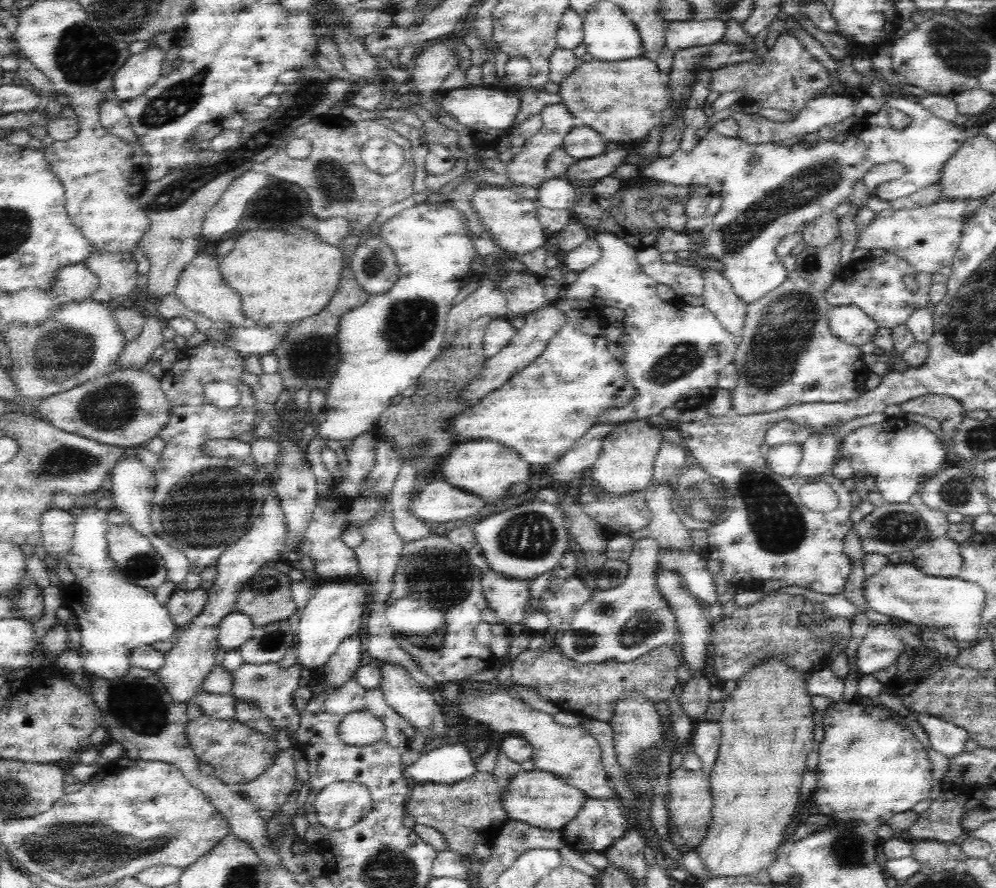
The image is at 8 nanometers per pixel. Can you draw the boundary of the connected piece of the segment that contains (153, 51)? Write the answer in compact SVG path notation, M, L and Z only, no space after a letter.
M155 44L130 56L115 74L112 89L117 100L128 101L146 92L161 78L164 60L164 50Z

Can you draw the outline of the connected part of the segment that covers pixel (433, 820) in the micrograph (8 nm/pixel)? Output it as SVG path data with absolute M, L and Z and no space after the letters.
M477 771L466 780L445 785L418 782L414 786L408 814L418 824L436 828L446 839L449 848L467 858L473 857L474 844L491 845L498 831L510 818L503 809L502 796L493 773Z

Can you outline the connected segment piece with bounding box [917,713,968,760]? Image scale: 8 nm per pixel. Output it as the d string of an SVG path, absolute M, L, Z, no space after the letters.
M924 713L917 714L917 719L928 733L931 748L936 752L940 752L942 756L949 760L964 752L964 745L968 741L968 733L962 727Z

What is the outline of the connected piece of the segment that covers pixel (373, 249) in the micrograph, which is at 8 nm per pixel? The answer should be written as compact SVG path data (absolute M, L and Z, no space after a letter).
M375 233L356 248L350 265L356 282L370 297L387 293L399 278L394 251Z

